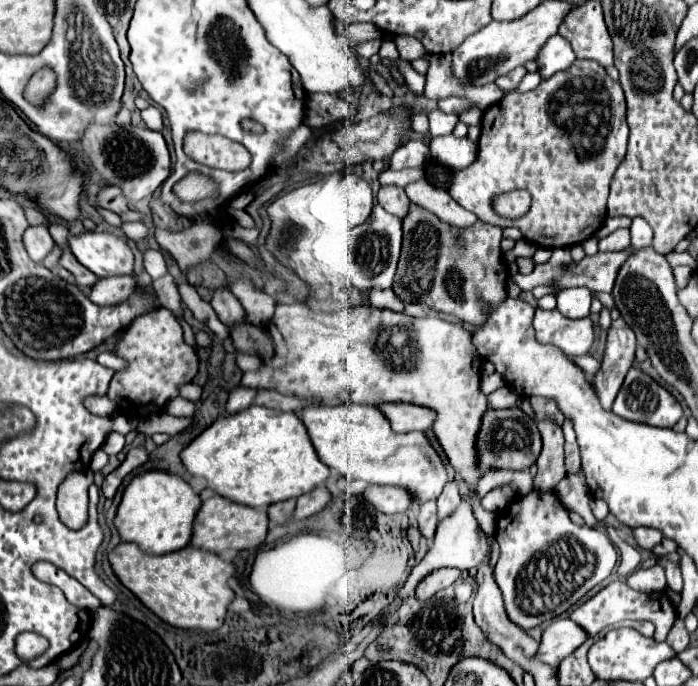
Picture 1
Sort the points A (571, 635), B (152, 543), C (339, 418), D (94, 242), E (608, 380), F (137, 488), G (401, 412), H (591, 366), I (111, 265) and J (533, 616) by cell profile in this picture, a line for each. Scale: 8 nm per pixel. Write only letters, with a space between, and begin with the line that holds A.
A
B F
C
D I
E
G
H
J

